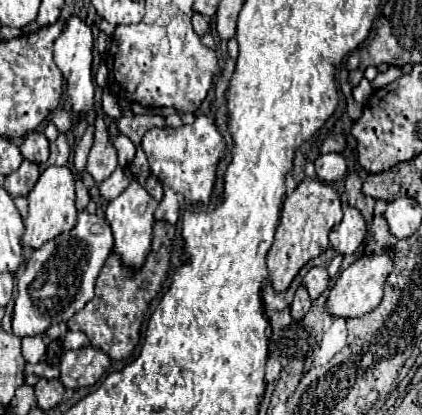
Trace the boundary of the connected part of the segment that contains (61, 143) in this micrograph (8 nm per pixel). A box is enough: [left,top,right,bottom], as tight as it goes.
[39,134,69,170]

